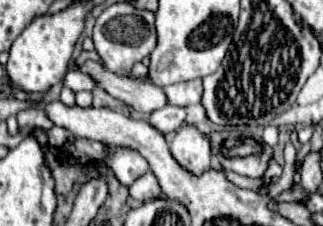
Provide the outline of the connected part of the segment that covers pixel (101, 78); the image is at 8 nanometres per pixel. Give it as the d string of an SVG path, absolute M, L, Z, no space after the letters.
M87 60L79 70L91 74L101 88L105 88L111 96L125 102L127 106L135 108L137 112L151 114L167 104L167 96L163 94L163 90L149 80L139 80L133 76L117 76L91 60Z

